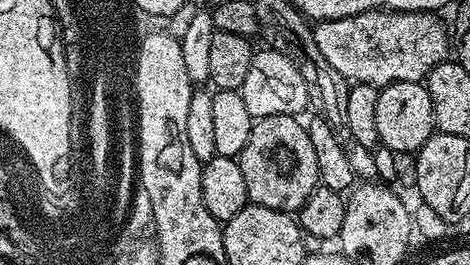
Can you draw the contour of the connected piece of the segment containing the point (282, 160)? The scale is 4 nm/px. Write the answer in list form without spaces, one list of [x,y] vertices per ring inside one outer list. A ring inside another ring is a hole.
[[[291,114],[267,116],[254,121],[253,131],[239,155],[243,168],[243,180],[247,180],[247,192],[250,203],[263,208],[282,210],[284,214],[300,211],[301,205],[313,195],[319,185],[319,164],[315,164],[315,148],[311,148],[311,136],[306,123],[300,117]]]

